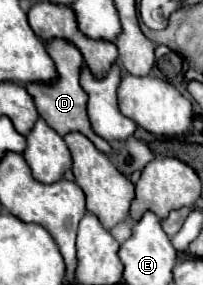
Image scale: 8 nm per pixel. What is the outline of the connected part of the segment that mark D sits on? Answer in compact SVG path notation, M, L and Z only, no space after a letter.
M53 39L47 43L47 51L57 67L57 73L59 73L59 79L51 85L45 85L45 83L31 83L27 85L27 93L33 97L35 101L35 107L39 111L39 115L45 119L45 123L55 129L61 137L65 137L67 133L73 133L73 131L79 131L83 133L101 153L109 153L111 151L111 145L107 141L103 141L99 135L93 133L91 125L89 125L89 117L87 117L87 111L85 111L85 103L87 103L87 95L85 91L81 89L79 85L79 75L81 75L81 67L83 67L83 57L79 53L79 49L75 49L71 43L63 41L63 39Z

